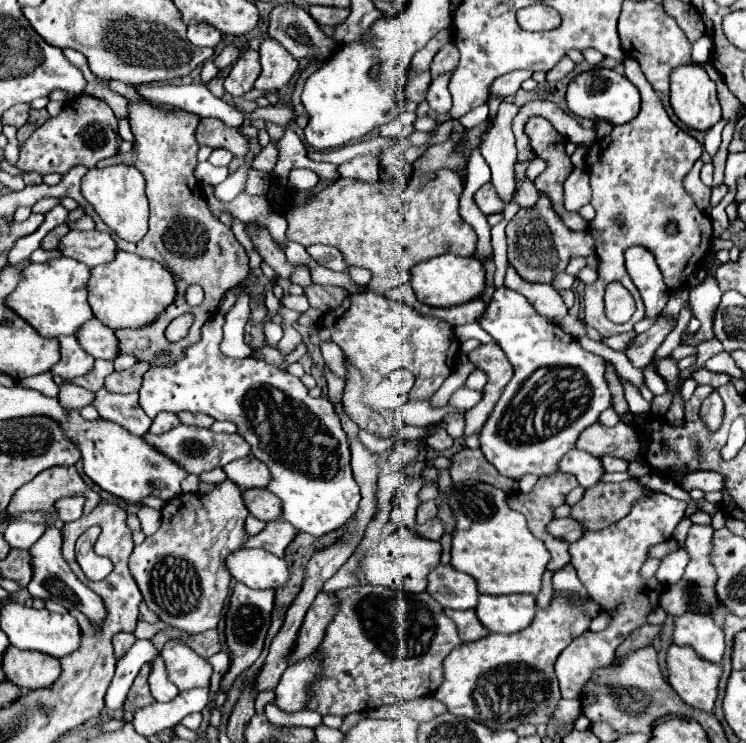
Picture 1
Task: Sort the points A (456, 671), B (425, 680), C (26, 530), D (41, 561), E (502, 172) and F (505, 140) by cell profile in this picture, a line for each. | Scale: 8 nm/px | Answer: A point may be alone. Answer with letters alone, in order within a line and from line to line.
A
B
C
D
E F

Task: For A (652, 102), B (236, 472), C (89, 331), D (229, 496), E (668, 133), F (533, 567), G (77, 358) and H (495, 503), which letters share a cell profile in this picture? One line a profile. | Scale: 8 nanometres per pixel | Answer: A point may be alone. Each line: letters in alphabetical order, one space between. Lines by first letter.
A E
B
C
D
F H
G

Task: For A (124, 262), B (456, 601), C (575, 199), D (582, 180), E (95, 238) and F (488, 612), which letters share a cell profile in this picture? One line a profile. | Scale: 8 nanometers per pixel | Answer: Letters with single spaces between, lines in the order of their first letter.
A
B
C D
E
F

